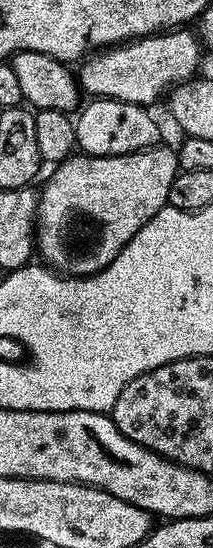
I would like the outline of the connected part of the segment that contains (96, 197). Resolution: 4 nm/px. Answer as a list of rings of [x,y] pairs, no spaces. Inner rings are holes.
[[[155,146],[145,148],[139,152],[129,152],[123,156],[88,156],[85,154],[75,154],[69,160],[62,161],[53,169],[54,172],[50,176],[50,181],[43,188],[40,188],[38,197],[38,218],[36,221],[36,252],[49,267],[57,270],[59,273],[67,276],[94,276],[100,270],[104,270],[116,258],[116,254],[120,254],[120,250],[124,250],[124,246],[128,246],[128,242],[132,242],[135,234],[148,223],[157,212],[168,204],[168,190],[172,190],[172,182],[178,177],[180,171],[178,166],[178,154],[173,147],[162,148],[163,146]]]

